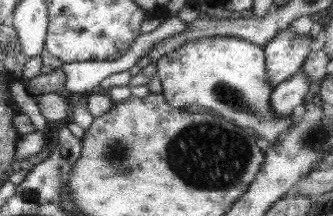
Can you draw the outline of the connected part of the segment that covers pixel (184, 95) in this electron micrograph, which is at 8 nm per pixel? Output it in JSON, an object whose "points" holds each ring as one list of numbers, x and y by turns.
{"points":[[211,36,209,39,201,38,197,39,193,42,187,42,183,44,179,49,174,49,169,53,163,54,156,62,156,75,159,78,161,84,161,95,167,101,168,105,171,105,173,108,177,108,181,111,187,110,206,110,208,112,212,111,213,113,217,113,217,115,221,115,221,118,230,121,233,124,238,125,240,128,243,128,249,132,253,131,253,136,258,136,261,139,265,139,269,144,275,140,277,141,277,137,281,137,283,133,286,133,286,129,290,126,290,116,289,115,274,115,271,112,271,108,269,108,269,94,273,87,270,87,268,83,266,83,266,65,263,65,263,49,261,46,255,47,255,45,251,45,250,40,239,39,238,36]]}

